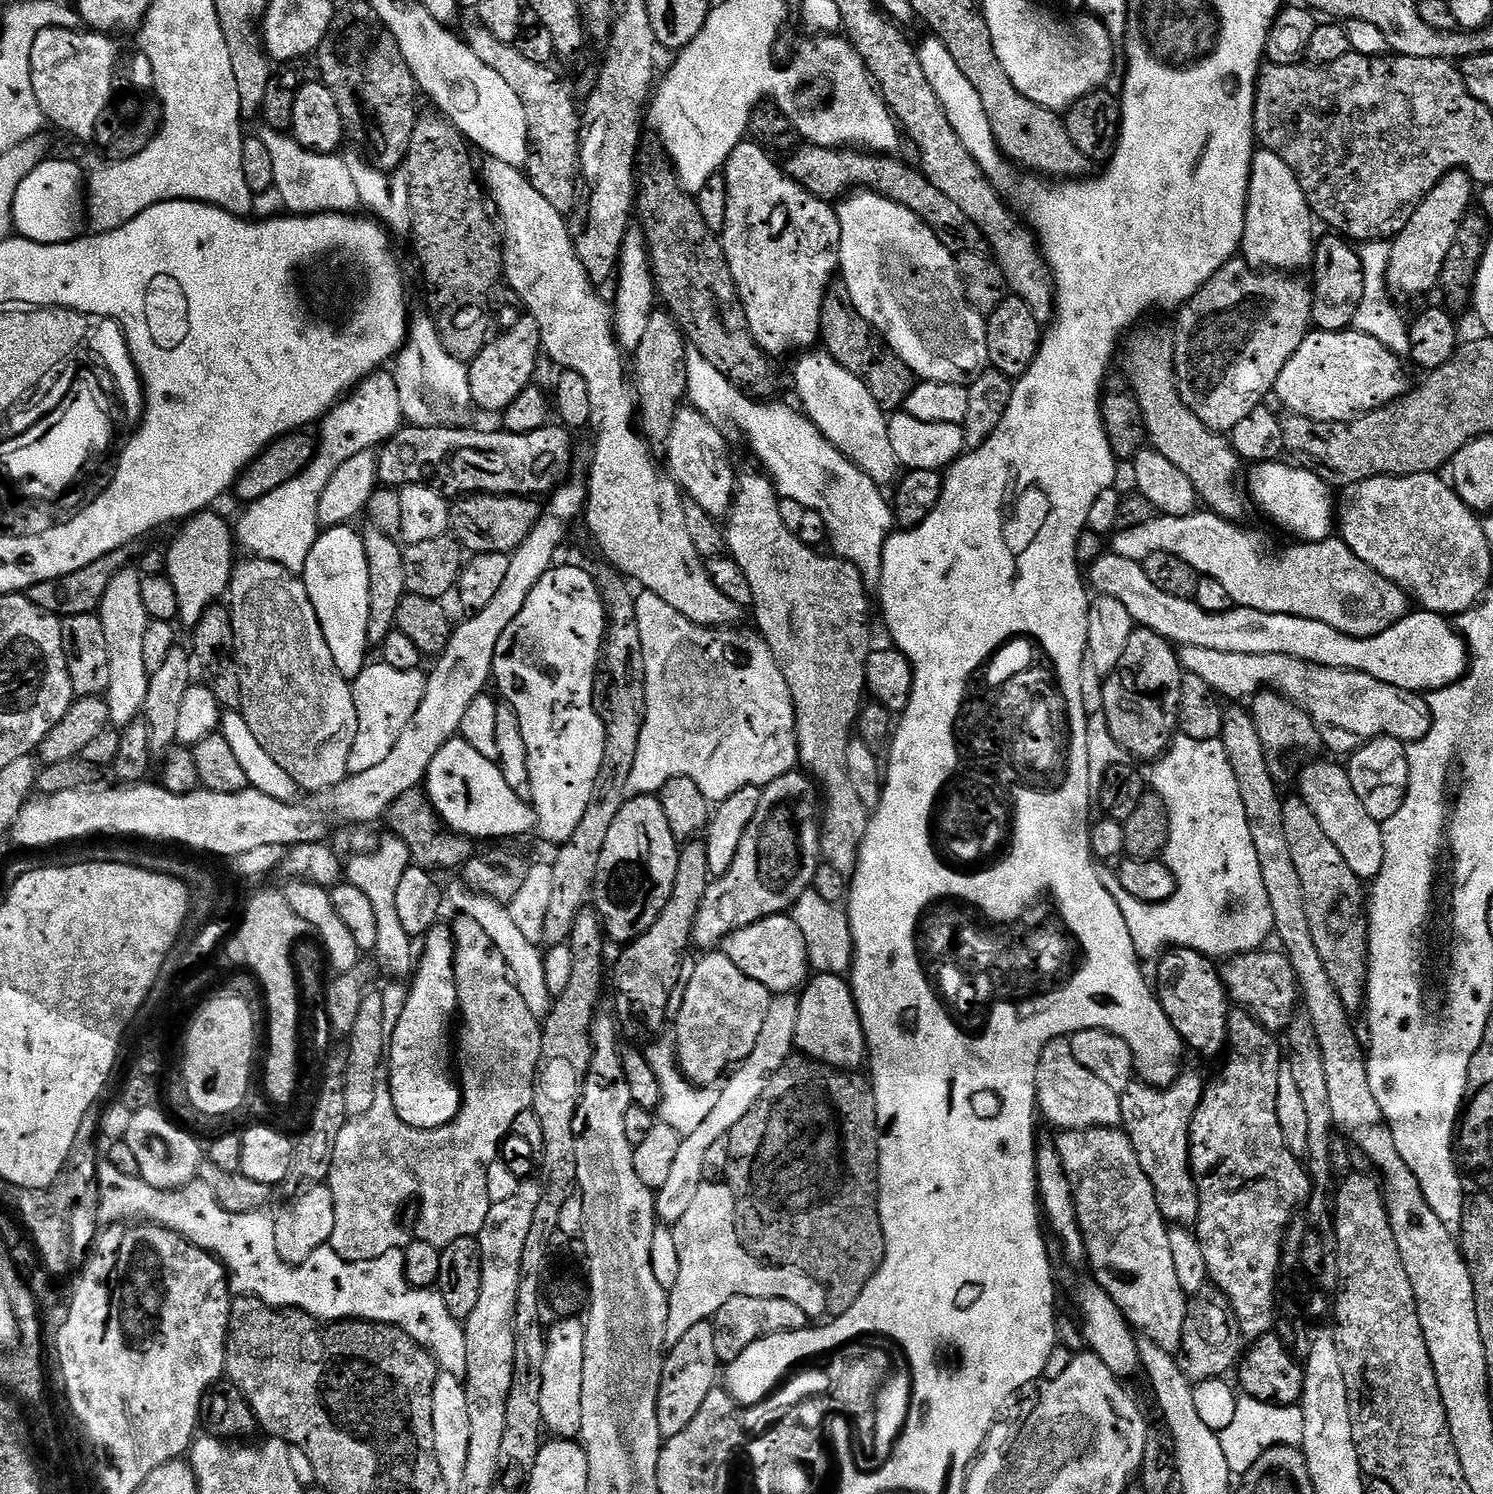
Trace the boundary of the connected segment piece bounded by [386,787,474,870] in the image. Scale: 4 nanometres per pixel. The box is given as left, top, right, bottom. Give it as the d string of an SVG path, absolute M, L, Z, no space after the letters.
M423 787L414 790L406 790L402 798L398 798L388 807L386 824L389 824L391 835L404 840L408 849L412 852L412 859L421 868L437 870L436 868L456 868L463 869L464 865L472 859L474 855L473 841L467 836L451 830L442 829L440 815L436 813L436 807L428 801L428 793Z

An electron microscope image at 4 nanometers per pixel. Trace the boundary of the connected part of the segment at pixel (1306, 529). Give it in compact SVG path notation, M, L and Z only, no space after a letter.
M1284 463L1258 464L1251 469L1248 484L1246 480L1251 503L1253 500L1278 527L1293 532L1296 535L1293 537L1301 541L1329 539L1334 532L1333 489L1326 482L1322 482L1318 474L1293 466L1291 463L1290 465Z

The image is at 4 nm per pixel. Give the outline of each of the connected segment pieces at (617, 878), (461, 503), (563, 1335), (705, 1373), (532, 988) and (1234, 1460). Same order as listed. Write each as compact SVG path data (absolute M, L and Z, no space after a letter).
M633 795L625 800L622 810L618 810L618 818L606 837L606 846L602 850L602 858L598 858L598 870L594 885L595 909L604 926L605 937L619 946L627 946L637 940L666 910L666 902L670 902L674 890L674 878L678 874L678 858L681 845L670 830L670 822L666 822L666 810L662 810L659 795Z
M475 493L459 499L453 505L453 529L461 535L458 540L467 553L511 554L527 543L526 538L537 524L540 518L540 508L537 504L539 503L535 499L527 497Z
M567 1317L549 1327L545 1340L546 1362L542 1370L542 1395L539 1406L547 1431L557 1439L579 1437L582 1422L582 1377L585 1357L585 1323L575 1317Z
M703 1320L698 1326L690 1326L676 1344L667 1349L662 1366L662 1382L658 1386L658 1430L664 1440L674 1438L686 1430L698 1415L698 1409L706 1394L717 1387L716 1375L722 1372L722 1362L716 1349L716 1325Z
M461 881L454 882L446 888L447 897L450 898L456 909L461 915L474 918L478 926L486 931L490 940L494 942L495 948L502 954L503 960L508 965L509 973L516 983L516 989L522 994L522 1000L529 1007L530 1012L537 1019L543 1019L551 1012L554 1003L554 997L549 993L549 987L546 985L546 972L544 964L544 955L541 947L530 942L523 936L522 930L515 925L511 909L497 900L490 899L489 896L475 892L469 886Z
M1243 1395L1236 1402L1234 1419L1220 1432L1222 1450L1233 1475L1243 1476L1268 1449L1274 1445L1301 1447L1305 1440L1304 1409L1299 1405L1280 1407L1277 1404L1258 1402Z

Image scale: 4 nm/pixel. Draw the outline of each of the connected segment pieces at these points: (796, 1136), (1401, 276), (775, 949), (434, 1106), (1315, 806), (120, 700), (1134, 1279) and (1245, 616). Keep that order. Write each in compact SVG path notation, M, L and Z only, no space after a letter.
M789 1059L778 1071L770 1076L765 1083L762 1098L734 1126L734 1130L726 1138L730 1150L730 1162L726 1173L726 1183L731 1188L736 1199L736 1232L740 1235L740 1245L756 1257L757 1260L777 1268L797 1268L805 1276L814 1278L821 1284L828 1295L828 1312L838 1317L862 1294L862 1290L870 1282L870 1278L882 1266L884 1261L884 1231L880 1221L880 1137L882 1129L876 1123L876 1095L872 1093L871 1083L864 1080L860 1074L849 1074L844 1070L837 1070L827 1066L816 1067L803 1062L798 1065L796 1059Z
M1467 171L1447 172L1422 198L1420 205L1410 214L1410 222L1391 241L1390 266L1388 267L1388 287L1400 296L1420 296L1423 292L1434 289L1440 283L1442 266L1446 254L1458 235L1458 226L1462 226L1464 217L1469 215L1471 204L1474 204L1474 185Z
M788 914L762 918L750 926L742 926L742 930L734 930L724 940L722 951L742 974L754 978L754 982L766 986L773 994L799 993L810 976L802 930L798 930Z
M437 922L431 929L429 929L426 936L423 937L422 943L424 943L424 957L419 957L418 963L414 968L414 977L416 976L416 982L412 988L407 991L408 1001L404 1004L402 1010L402 1018L398 1018L394 1021L394 1027L390 1032L390 1047L386 1053L386 1084L388 1080L388 1088L390 1093L390 1099L393 1102L394 1110L398 1112L398 1117L402 1118L403 1122L406 1122L409 1128L419 1128L421 1132L433 1132L436 1128L446 1126L451 1120L456 1117L460 1112L460 1102L462 1099L462 1093L460 1091L460 1085L457 1077L454 1075L454 1052L448 1049L448 1039L453 1039L454 1036L454 1017L457 1015L460 1007L460 999L458 998L458 986L456 985L456 938L451 927L448 928L444 925L444 922Z
M1308 764L1300 772L1301 800L1314 810L1314 818L1322 825L1322 830L1338 846L1342 858L1346 858L1346 866L1354 870L1361 882L1375 881L1384 865L1384 829L1381 821L1370 818L1366 814L1366 806L1354 794L1354 782L1350 782L1347 767L1336 764Z
M129 566L123 568L118 574L114 574L114 582L110 582L110 586L106 586L106 594L100 603L98 615L102 622L102 630L106 630L106 647L110 649L110 686L106 693L108 719L117 729L123 730L133 724L143 713L148 693L146 632L150 617L146 614L146 606L142 603L142 576L135 567Z
M1119 1127L1087 1128L1084 1132L1059 1133L1054 1143L1062 1158L1072 1190L1076 1193L1076 1217L1080 1232L1084 1235L1086 1264L1092 1267L1095 1283L1114 1298L1116 1305L1124 1312L1128 1323L1147 1339L1152 1340L1162 1350L1179 1353L1182 1342L1182 1326L1188 1317L1189 1297L1178 1284L1174 1259L1170 1252L1170 1224L1158 1210L1158 1198L1154 1186L1138 1162L1138 1154L1130 1142L1127 1132Z
M1113 552L1100 556L1095 563L1089 565L1087 579L1091 589L1097 594L1114 598L1122 602L1129 611L1133 623L1148 628L1160 637L1177 647L1198 646L1199 649L1217 650L1228 654L1282 654L1298 658L1302 661L1314 662L1315 665L1330 669L1352 669L1355 672L1370 674L1387 685L1398 686L1407 692L1427 694L1431 691L1456 684L1467 671L1469 655L1463 637L1451 626L1451 623L1437 612L1416 610L1403 619L1397 620L1382 634L1370 638L1342 634L1324 622L1314 619L1298 618L1294 615L1267 614L1265 611L1251 610L1249 607L1231 607L1226 612L1208 612L1201 609L1191 599L1182 599L1166 594L1146 577L1143 563L1130 558L1122 558Z

